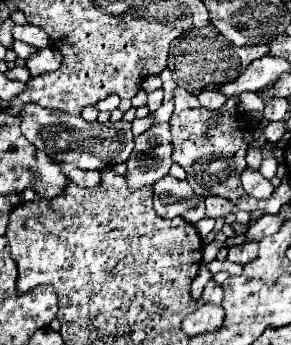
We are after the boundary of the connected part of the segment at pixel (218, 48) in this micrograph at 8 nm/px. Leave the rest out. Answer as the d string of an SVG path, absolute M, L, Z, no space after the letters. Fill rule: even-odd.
M205 25L203 29L191 29L179 35L175 41L171 41L169 69L173 73L173 81L179 87L197 95L201 91L213 91L217 85L233 81L251 61L267 55L267 49L267 45L237 47L231 41L227 41L221 33L217 33L213 25Z

